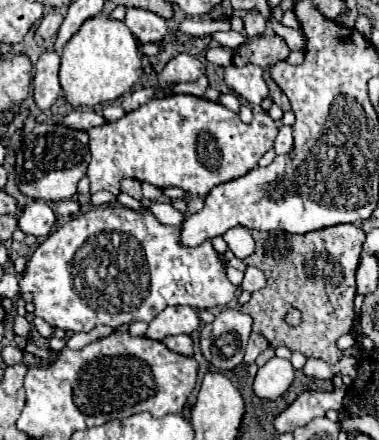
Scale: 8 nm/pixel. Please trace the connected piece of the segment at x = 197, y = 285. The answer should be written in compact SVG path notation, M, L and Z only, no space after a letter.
M110 202L110 204L104 204L104 206L98 206L90 212L84 212L84 214L76 214L72 216L68 222L60 224L54 232L48 234L48 238L34 250L34 254L30 256L28 264L26 264L26 270L24 274L20 276L20 294L24 292L32 292L34 296L34 314L40 316L42 320L46 320L52 328L60 328L64 332L90 332L92 328L96 326L110 326L110 328L118 328L122 324L132 324L132 322L150 322L156 314L160 314L166 306L192 306L192 308L224 308L230 300L236 298L236 290L240 286L234 286L228 276L226 276L226 270L228 266L224 266L220 262L220 254L214 250L212 242L202 242L200 246L196 248L188 248L188 246L180 246L180 228L178 226L166 226L162 222L156 220L156 216L150 212L150 210L130 210L126 206L120 206L116 202Z

